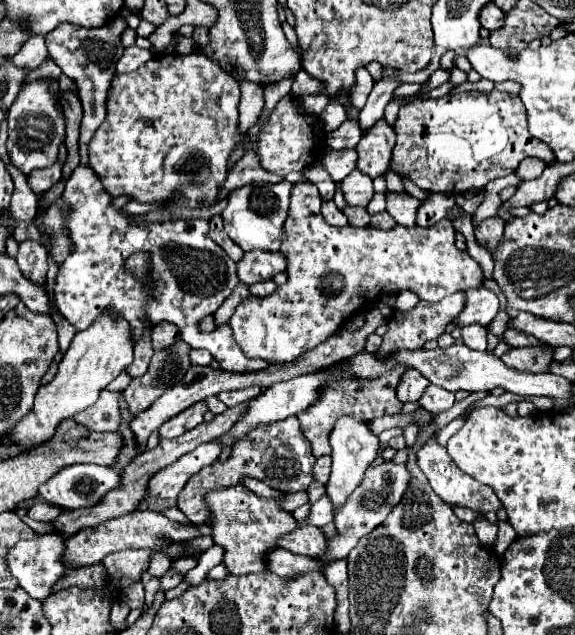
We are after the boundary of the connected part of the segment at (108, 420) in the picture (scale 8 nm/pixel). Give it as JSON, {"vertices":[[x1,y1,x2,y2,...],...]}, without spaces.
{"vertices":[[104,389,96,405,86,409,84,413,78,413,74,419,92,431,116,431,120,425,120,411,118,411,120,395,122,393,110,393]]}

